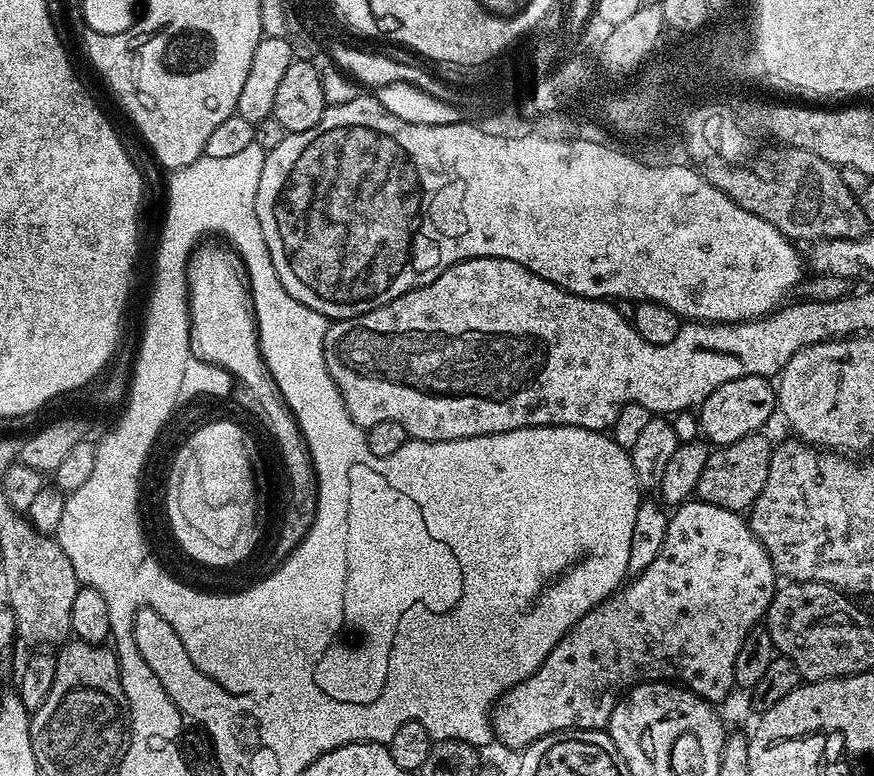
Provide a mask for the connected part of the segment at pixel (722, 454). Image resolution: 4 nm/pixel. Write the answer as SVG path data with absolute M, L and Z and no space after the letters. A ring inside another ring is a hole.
M763 431L751 432L746 434L746 438L738 438L738 442L730 442L709 451L706 467L702 469L702 478L698 478L695 499L722 506L731 512L747 513L758 494L762 494L762 486L766 486L766 474L774 444L764 435Z

